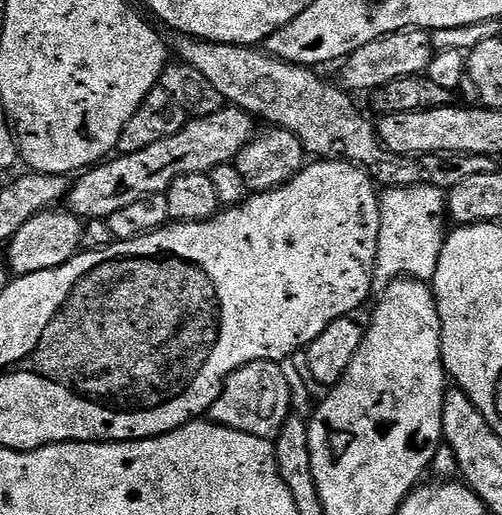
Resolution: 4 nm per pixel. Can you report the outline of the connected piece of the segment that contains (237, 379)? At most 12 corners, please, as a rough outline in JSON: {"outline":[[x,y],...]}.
{"outline":[[275,360],[224,381],[210,420],[272,440],[293,411]]}

